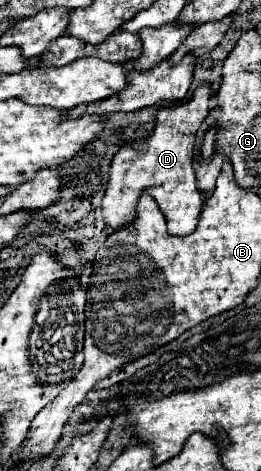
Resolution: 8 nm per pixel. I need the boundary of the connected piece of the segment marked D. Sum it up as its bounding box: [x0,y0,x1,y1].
[102,86,210,236]

